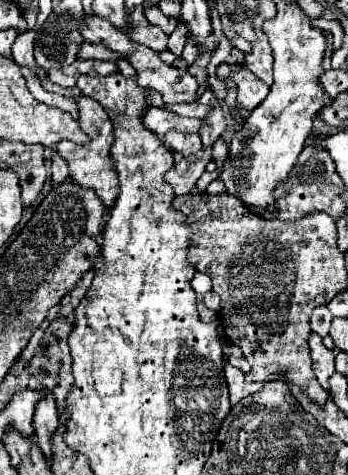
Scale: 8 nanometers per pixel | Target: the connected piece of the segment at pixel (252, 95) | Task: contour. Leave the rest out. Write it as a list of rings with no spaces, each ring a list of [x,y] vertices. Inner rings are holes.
[[[223,61],[217,67],[217,77],[221,81],[229,79],[237,85],[237,103],[247,111],[257,107],[269,93],[269,87],[265,83],[261,83],[245,65],[239,65],[239,63]]]

